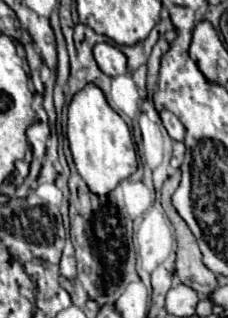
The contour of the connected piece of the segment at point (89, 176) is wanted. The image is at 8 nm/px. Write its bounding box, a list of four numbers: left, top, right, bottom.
[68,83,136,195]

